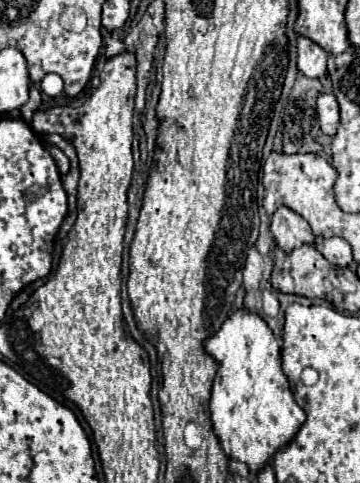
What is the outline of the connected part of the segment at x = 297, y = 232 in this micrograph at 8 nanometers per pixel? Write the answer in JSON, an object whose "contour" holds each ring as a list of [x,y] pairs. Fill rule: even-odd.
{"contour":[[[278,207],[276,213],[272,215],[272,235],[274,241],[280,249],[284,249],[286,253],[290,253],[292,249],[296,249],[302,243],[312,243],[314,235],[310,233],[310,225],[304,217],[300,217],[298,213],[294,213],[288,207]]]}

